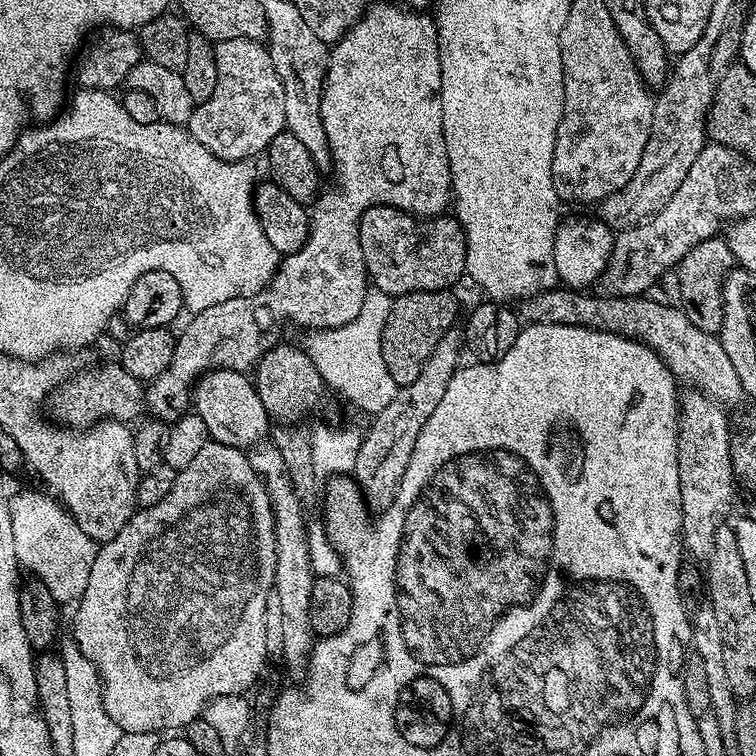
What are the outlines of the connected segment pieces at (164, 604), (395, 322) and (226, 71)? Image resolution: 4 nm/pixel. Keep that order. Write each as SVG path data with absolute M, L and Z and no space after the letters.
M206 442L206 443L204 443L204 444L203 444L203 446L202 446L202 447L200 447L200 449L199 449L199 450L198 450L198 454L197 454L197 455L196 455L196 456L195 456L195 458L193 458L193 459L192 459L192 461L191 461L191 462L189 462L189 464L188 464L188 465L186 465L186 467L184 467L184 468L182 468L182 469L179 469L179 471L177 471L177 473L176 473L176 481L174 481L174 483L173 483L173 484L172 484L172 488L171 488L171 489L170 489L170 490L169 490L169 492L168 492L168 496L167 496L167 497L166 497L166 498L162 498L162 502L158 502L158 503L157 503L157 504L155 504L155 505L154 505L154 506L150 506L150 507L149 507L149 508L140 508L140 509L139 509L139 510L137 510L137 511L135 511L135 512L133 512L133 514L132 514L132 516L131 516L131 517L130 517L130 519L128 519L128 521L127 521L127 522L126 522L126 526L122 526L122 530L121 530L121 531L120 531L120 532L119 532L119 534L117 534L117 536L115 536L115 537L114 537L114 538L113 538L113 540L111 540L111 542L109 542L109 544L102 544L102 545L99 545L99 547L97 547L97 550L96 550L96 557L95 557L95 558L94 558L94 566L93 566L93 567L92 567L92 569L91 569L91 570L90 570L90 582L86 582L86 590L85 590L85 591L84 591L84 593L82 593L82 594L81 594L81 596L80 596L80 599L79 599L79 601L78 601L78 603L77 603L77 604L76 604L76 605L75 605L75 608L76 608L76 607L77 607L77 608L76 608L76 617L74 617L74 618L73 618L73 620L72 620L72 632L70 632L70 636L71 636L71 639L73 639L73 640L75 640L75 641L76 641L76 645L77 645L77 646L79 646L79 648L80 648L80 649L81 649L81 650L82 650L82 654L86 654L86 658L90 658L90 662L94 662L94 666L95 666L95 667L96 667L96 669L97 669L97 670L98 670L98 674L99 674L99 675L100 675L100 679L101 679L101 680L103 680L103 681L104 681L104 705L105 705L105 706L106 706L106 714L110 714L110 718L114 718L114 722L115 722L115 723L116 723L116 725L117 725L117 726L119 726L119 727L120 727L120 731L121 731L121 732L155 732L155 733L157 733L157 734L160 734L160 733L163 733L163 731L162 731L162 730L163 730L163 728L176 728L176 730L183 730L183 728L185 728L185 726L187 726L187 725L188 725L188 724L189 724L189 723L190 723L190 722L194 722L194 721L195 721L195 720L198 720L198 719L201 719L201 717L203 717L203 715L204 715L204 708L205 708L205 707L206 707L206 705L207 705L207 704L208 704L208 703L210 703L210 702L211 702L211 701L212 701L212 700L213 700L213 698L215 698L215 697L216 697L216 696L225 696L225 695L226 695L226 694L234 694L234 695L235 695L235 696L239 696L239 695L241 695L241 694L244 694L244 693L247 693L247 692L248 692L248 691L249 691L249 690L248 690L248 689L247 689L247 688L252 688L252 687L254 687L254 686L255 686L255 684L256 684L256 679L258 679L258 678L259 678L259 676L260 676L260 671L262 671L262 670L263 670L263 668L264 668L264 663L266 663L266 662L267 662L267 660L268 660L268 659L270 659L270 653L269 653L269 651L268 651L268 639L269 639L269 637L270 637L270 630L268 630L268 594L269 594L269 598L270 598L270 593L271 593L271 592L272 592L272 591L273 591L273 588L274 588L274 574L275 574L275 573L276 573L276 543L275 543L275 542L274 542L274 532L275 532L275 530L274 530L274 510L273 510L273 509L272 509L272 503L271 503L271 502L270 502L270 494L266 494L266 486L265 486L265 485L264 485L264 483L263 483L263 482L262 482L262 478L261 478L261 477L260 477L260 475L259 475L259 474L258 474L258 473L256 473L256 471L255 471L255 470L254 470L254 466L250 466L250 462L249 462L249 461L248 461L248 457L247 457L247 455L245 455L245 453L244 453L244 452L243 452L243 451L241 451L241 449L239 449L239 448L231 448L231 447L230 447L230 446L226 446L226 445L225 445L225 444L218 444L218 443L215 443L215 442Z
M455 291L443 292L411 292L405 296L395 297L392 301L390 318L386 318L386 326L382 330L382 362L386 362L386 370L390 370L390 378L394 378L397 386L414 382L418 374L422 374L422 366L426 366L426 358L434 354L434 346L457 323L456 315L460 312L460 304L456 301Z
M230 38L221 40L215 45L216 61L218 62L218 86L214 86L214 94L204 104L193 107L192 117L188 119L186 130L210 154L223 160L251 161L267 149L269 142L279 132L285 131L286 98L282 94L282 82L274 70L274 62L270 62L267 47L259 40L246 38Z

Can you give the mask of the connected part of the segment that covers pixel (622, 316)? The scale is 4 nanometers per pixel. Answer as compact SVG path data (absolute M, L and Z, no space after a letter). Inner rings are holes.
M557 286L546 290L542 294L527 296L525 300L519 301L518 315L525 325L545 324L546 326L582 326L583 328L594 328L604 332L614 332L619 336L630 336L645 344L664 359L665 364L672 370L677 381L689 380L689 385L698 386L699 391L704 392L711 400L715 400L721 406L736 404L745 399L744 387L730 362L726 350L722 350L722 342L717 334L706 334L706 330L698 330L690 318L676 306L671 308L660 300L648 300L647 295L642 296L601 296L593 294L588 290L573 290L563 286Z

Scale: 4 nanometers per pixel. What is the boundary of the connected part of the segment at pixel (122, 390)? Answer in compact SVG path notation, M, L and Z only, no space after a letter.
M118 362L78 372L63 380L46 401L47 411L55 423L79 430L90 428L102 420L118 420L121 424L131 425L132 420L145 415L145 385L138 378L134 378L134 374L126 374L126 370Z

